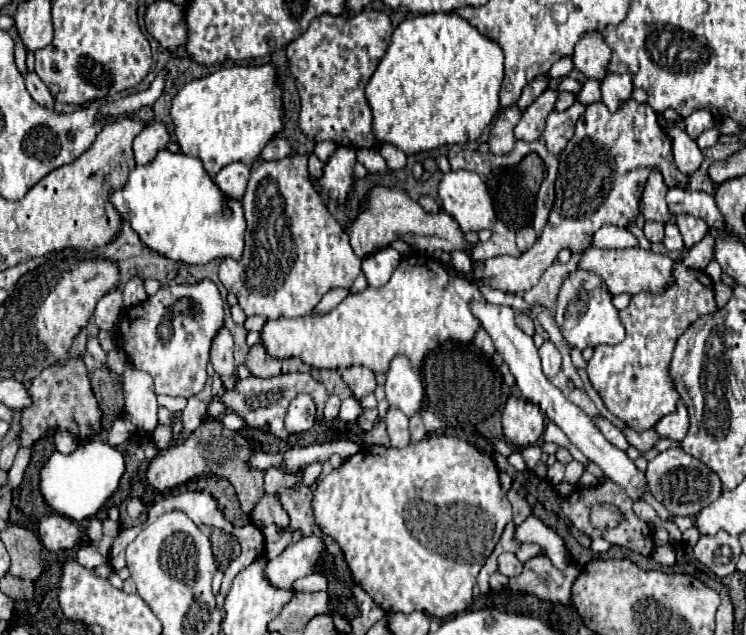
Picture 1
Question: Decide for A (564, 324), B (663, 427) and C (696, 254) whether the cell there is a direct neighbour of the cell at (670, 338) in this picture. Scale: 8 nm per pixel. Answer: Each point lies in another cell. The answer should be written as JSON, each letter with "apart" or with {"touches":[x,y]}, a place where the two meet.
{"A":{"touches":[623,336]},"B":{"touches":[668,413]},"C":{"touches":[689,267]}}

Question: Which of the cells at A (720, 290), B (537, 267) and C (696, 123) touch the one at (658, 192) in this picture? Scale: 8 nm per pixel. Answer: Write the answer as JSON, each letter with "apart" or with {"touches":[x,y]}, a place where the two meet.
{"A":"apart","B":{"touches":[647,180]},"C":"apart"}

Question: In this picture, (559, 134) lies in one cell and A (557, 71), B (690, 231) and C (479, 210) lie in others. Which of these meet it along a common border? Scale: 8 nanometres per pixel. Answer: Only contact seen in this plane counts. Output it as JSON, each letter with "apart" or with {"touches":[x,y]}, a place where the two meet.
{"A":"apart","B":"apart","C":"apart"}

